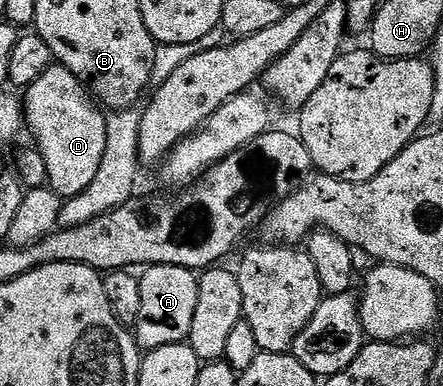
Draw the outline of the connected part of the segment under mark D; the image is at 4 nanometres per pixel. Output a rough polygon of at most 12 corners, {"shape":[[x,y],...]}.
{"shape":[[76,77],[25,89],[27,131],[63,199],[96,178],[107,115]]}

